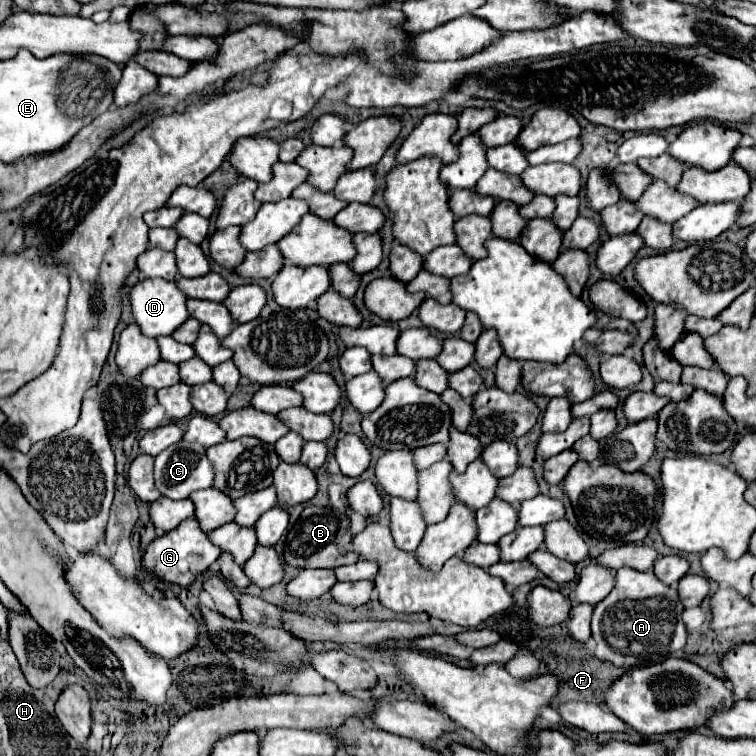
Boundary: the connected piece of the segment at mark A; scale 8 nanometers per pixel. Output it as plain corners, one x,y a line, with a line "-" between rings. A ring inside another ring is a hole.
617,569
613,591
593,609
591,637
597,643
595,657
627,669
657,663
685,647
687,631
681,615
683,607
675,587
665,587
651,571

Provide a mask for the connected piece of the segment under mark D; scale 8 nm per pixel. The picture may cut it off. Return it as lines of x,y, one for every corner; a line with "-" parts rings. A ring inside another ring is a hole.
143,279
131,287
129,293
131,299
131,313
135,323
139,325
141,333
145,337
161,337
161,335
171,335
187,317
189,313
185,311
187,297
179,291
175,281
165,281
165,279

